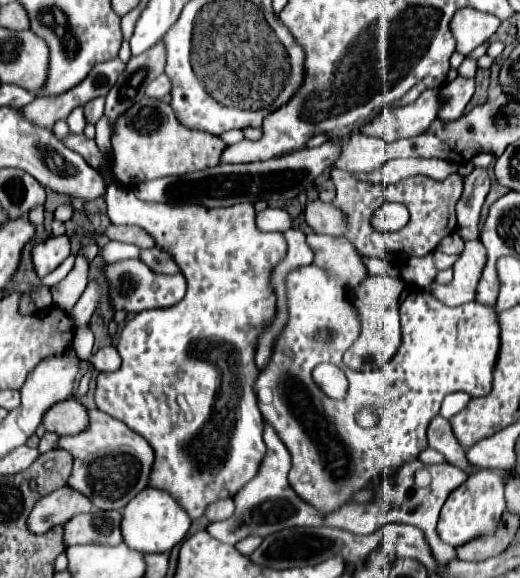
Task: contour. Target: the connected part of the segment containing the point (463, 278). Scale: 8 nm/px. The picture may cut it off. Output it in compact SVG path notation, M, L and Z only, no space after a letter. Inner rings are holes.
M480 240L466 242L464 252L454 262L454 278L450 284L436 284L424 288L424 292L432 294L438 302L454 308L474 300L474 288L478 284L478 276L482 272L482 264L486 262L486 250Z

